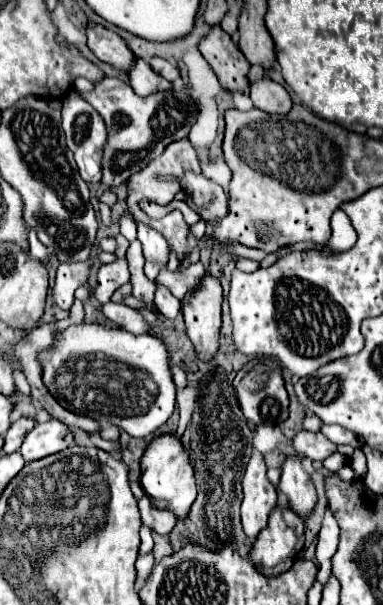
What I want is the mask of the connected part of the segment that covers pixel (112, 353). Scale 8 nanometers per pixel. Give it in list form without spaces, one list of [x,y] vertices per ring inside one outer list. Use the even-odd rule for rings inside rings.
[[[72,325],[54,349],[40,353],[44,385],[68,411],[86,415],[102,425],[116,425],[132,437],[156,431],[174,411],[176,387],[168,367],[166,345],[152,335],[132,335],[118,327]],[[64,371],[64,395],[60,375]]]

